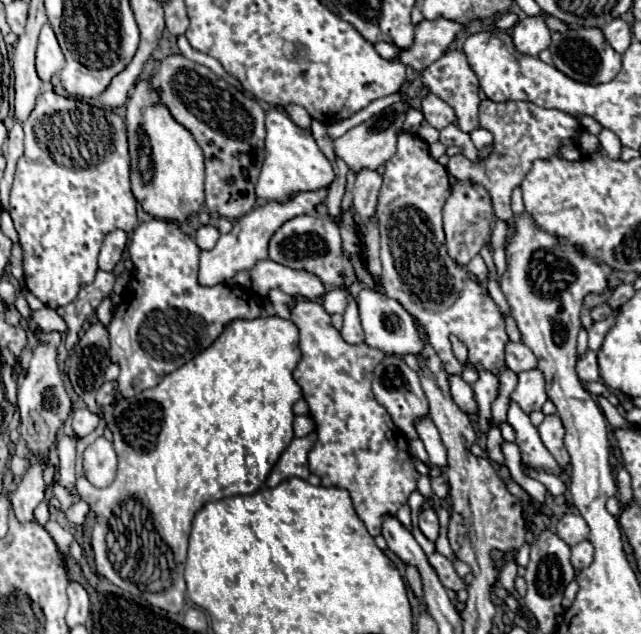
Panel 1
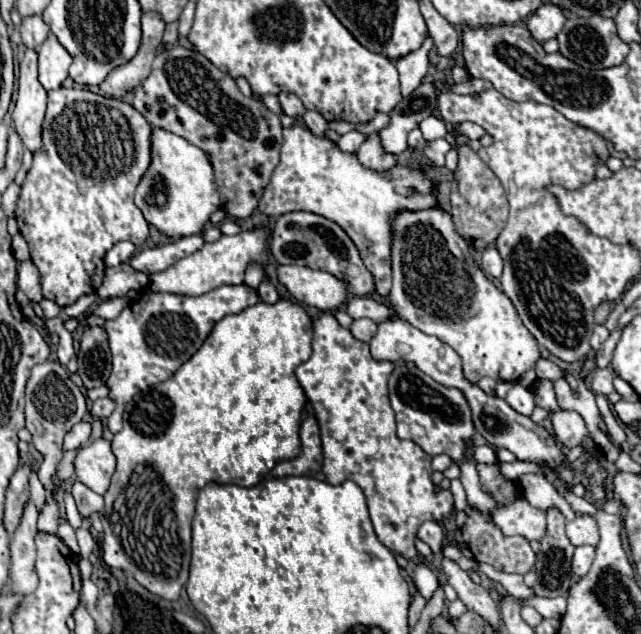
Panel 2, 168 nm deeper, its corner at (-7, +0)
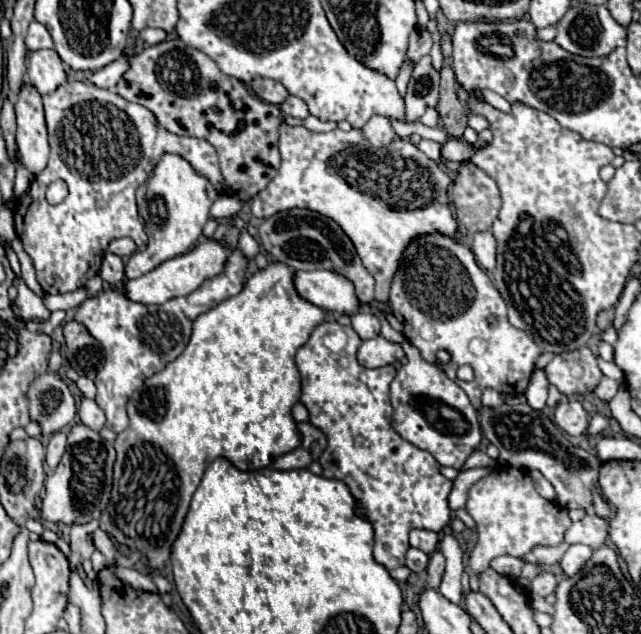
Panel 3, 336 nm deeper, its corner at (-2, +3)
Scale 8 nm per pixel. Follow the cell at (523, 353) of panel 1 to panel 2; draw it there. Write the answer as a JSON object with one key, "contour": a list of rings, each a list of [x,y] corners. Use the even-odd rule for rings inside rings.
{"contour":[[[543,357],[535,363],[535,373],[537,373],[537,377],[539,377],[539,379],[551,379],[551,381],[555,381],[555,379],[563,377],[561,367],[559,367],[557,363],[549,361],[549,359],[543,359]]]}

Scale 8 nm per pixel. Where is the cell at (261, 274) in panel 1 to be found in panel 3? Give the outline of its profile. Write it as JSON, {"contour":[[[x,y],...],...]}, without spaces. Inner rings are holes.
{"contour":[[[298,270],[294,286],[304,300],[328,312],[352,316],[360,308],[360,302],[354,294],[354,284],[348,278],[342,278],[342,274],[334,274],[330,270]]]}

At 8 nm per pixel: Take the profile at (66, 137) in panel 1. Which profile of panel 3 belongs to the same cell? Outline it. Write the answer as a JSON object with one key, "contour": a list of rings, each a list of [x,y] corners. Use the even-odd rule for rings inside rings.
{"contour":[[[66,82],[58,86],[56,92],[44,96],[42,100],[44,100],[46,124],[50,134],[50,150],[52,150],[50,162],[44,168],[44,172],[40,172],[34,178],[30,192],[18,198],[14,224],[18,238],[24,244],[24,250],[34,260],[38,282],[46,294],[64,294],[82,288],[88,282],[88,278],[98,274],[108,244],[114,238],[128,236],[138,244],[138,250],[146,248],[144,224],[140,222],[136,210],[136,188],[142,182],[146,182],[146,178],[150,176],[162,154],[178,154],[186,158],[190,166],[194,166],[196,174],[202,174],[212,182],[218,194],[226,192],[216,150],[206,140],[170,134],[166,128],[158,126],[154,114],[142,104],[128,102],[112,90],[102,90],[96,88],[94,84],[84,84],[84,82]],[[58,178],[68,184],[68,196],[60,204],[50,206],[46,202],[46,186]]]}

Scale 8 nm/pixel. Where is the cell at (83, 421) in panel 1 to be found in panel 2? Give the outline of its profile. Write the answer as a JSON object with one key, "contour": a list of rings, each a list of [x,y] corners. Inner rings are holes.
{"contour":[[[79,421],[79,425],[75,425],[75,427],[67,433],[65,443],[63,443],[63,449],[69,451],[69,449],[77,449],[77,447],[81,447],[81,445],[89,439],[89,435],[91,435],[91,423],[87,423],[87,421]]]}

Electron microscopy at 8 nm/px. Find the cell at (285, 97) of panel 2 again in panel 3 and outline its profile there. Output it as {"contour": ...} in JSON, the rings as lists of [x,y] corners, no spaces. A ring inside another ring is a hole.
{"contour":[[[254,78],[254,82],[250,82],[250,88],[258,98],[270,104],[282,104],[288,98],[286,88],[280,82],[274,82],[270,78]]]}

